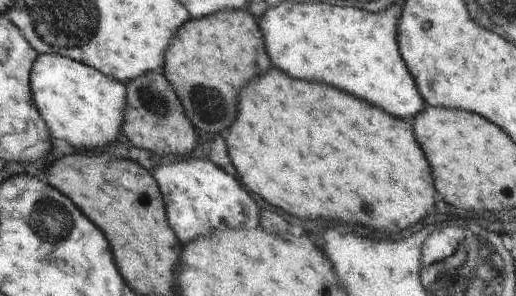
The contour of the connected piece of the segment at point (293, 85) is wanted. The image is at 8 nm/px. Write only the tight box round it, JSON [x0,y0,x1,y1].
[226,68,434,232]

